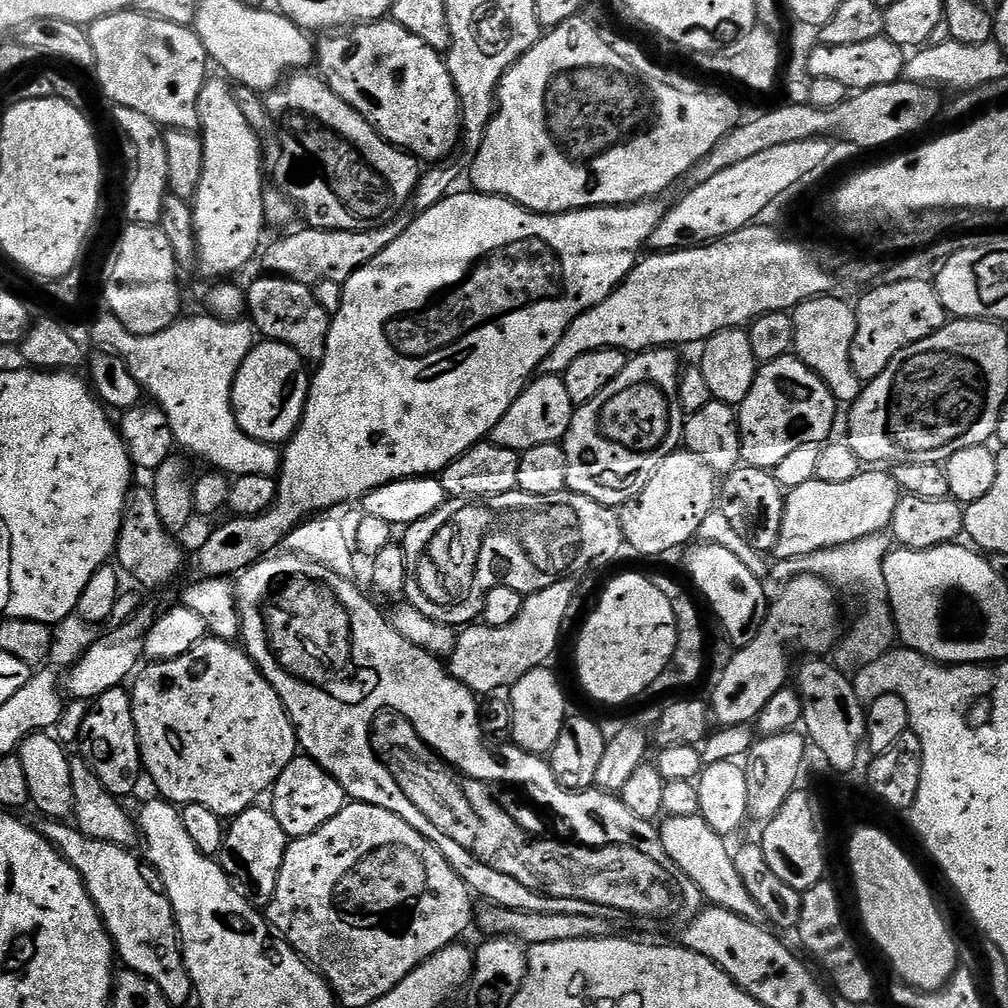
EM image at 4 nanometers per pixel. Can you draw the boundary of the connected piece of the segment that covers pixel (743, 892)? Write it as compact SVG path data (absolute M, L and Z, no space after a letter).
M700 815L690 818L670 816L663 822L665 824L659 825L660 841L666 854L670 854L670 858L684 871L686 878L690 878L700 887L705 901L717 908L730 910L755 924L761 923L764 920L762 910L758 902L754 902L754 898L750 896L750 890L742 886L742 877L738 870L734 870L733 853L730 848L728 852L724 845L727 844L725 837L718 835Z

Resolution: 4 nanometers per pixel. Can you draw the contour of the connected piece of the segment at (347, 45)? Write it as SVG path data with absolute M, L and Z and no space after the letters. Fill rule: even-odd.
M385 18L383 20L374 20L349 27L347 30L336 30L331 34L325 35L324 40L315 45L314 56L320 60L319 75L328 84L330 90L334 90L334 94L338 94L338 98L346 101L354 110L358 110L358 114L362 114L362 118L366 118L366 122L370 122L370 126L376 128L376 133L383 140L388 140L396 148L401 148L403 152L409 152L411 156L416 157L417 161L425 162L440 162L451 154L455 148L458 148L460 135L460 99L457 96L456 87L453 84L453 79L450 78L450 70L448 69L445 57L434 51L430 46L426 46L426 42L422 42L422 38L414 38L414 34L410 34L410 30L406 30L402 26L398 26L395 20Z

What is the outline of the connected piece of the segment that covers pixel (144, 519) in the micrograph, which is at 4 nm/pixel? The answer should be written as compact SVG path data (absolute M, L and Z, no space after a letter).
M133 487L128 507L124 509L124 521L114 553L115 563L125 573L128 571L142 587L160 588L170 583L184 568L184 552L176 545L176 540L177 537L162 526L162 518L158 518L158 506L151 487Z

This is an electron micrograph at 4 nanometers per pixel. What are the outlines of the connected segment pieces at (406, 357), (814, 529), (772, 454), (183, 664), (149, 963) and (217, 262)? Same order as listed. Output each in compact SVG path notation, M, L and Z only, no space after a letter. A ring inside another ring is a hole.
M475 190L467 191L449 194L434 206L430 206L430 210L419 213L415 217L416 220L413 219L409 223L408 229L397 240L390 242L386 250L382 250L382 254L378 254L369 264L363 264L350 279L344 281L342 306L331 317L328 325L326 354L310 376L304 416L282 452L276 501L257 516L228 518L225 524L218 525L201 542L200 549L196 552L196 568L200 571L201 577L235 577L257 560L263 560L269 554L275 553L283 545L284 537L297 524L309 519L315 513L312 512L315 508L336 508L347 500L359 501L366 493L373 492L383 484L389 484L391 480L439 474L451 460L458 458L485 438L491 437L506 410L514 406L514 402L537 375L546 354L550 354L550 350L558 346L558 338L566 334L570 322L574 322L574 318L578 318L586 310L598 306L598 302L605 300L632 273L632 267L638 263L645 251L644 244L646 248L652 239L652 232L658 226L658 222L662 222L666 211L666 204L663 204L665 201L653 198L642 200L638 204L579 208L576 212L545 214L530 212L527 208L521 208L513 200L506 200L502 196L485 196Z
M862 470L851 482L822 482L811 480L797 488L787 489L782 514L782 530L774 549L776 560L797 560L818 550L837 548L850 542L891 529L894 506L898 506L902 493L895 475L888 470Z
M789 354L769 364L759 365L754 386L750 394L738 406L738 423L740 425L740 459L749 468L770 470L782 462L797 446L806 446L806 442L823 445L833 435L832 427L836 424L838 401L832 397L826 382L814 374L800 361L800 357Z
M205 638L199 640L186 654L182 654L173 660L157 660L139 669L135 677L136 685L130 688L132 697L132 713L134 714L134 726L136 727L136 740L140 743L140 758L143 771L156 783L156 788L163 799L177 805L197 804L206 806L206 810L214 810L214 814L220 817L235 818L243 814L245 810L253 807L260 795L267 793L275 784L276 780L290 766L290 762L298 755L298 741L296 738L296 727L288 717L283 702L278 694L270 686L270 682L261 674L256 663L248 656L243 647L237 646L230 640L218 640Z
M40 818L37 821L34 824L36 831L43 834L64 855L64 859L70 862L70 866L74 866L74 870L78 870L94 906L100 911L104 926L108 929L108 935L112 938L115 955L119 959L120 956L124 959L123 967L150 978L150 982L154 982L158 986L158 990L162 990L162 994L166 994L168 1005L184 1004L188 999L191 1001L194 989L190 974L184 965L184 951L180 949L180 934L176 930L176 916L172 912L172 903L155 883L152 885L144 877L144 872L140 869L139 858L125 845L90 838L84 835L79 828L63 819Z
M205 79L200 97L198 110L200 111L200 127L204 142L204 169L202 178L198 182L196 195L192 197L192 217L196 231L196 250L198 264L208 276L212 278L232 278L235 272L240 272L252 259L257 259L258 249L261 247L260 235L266 229L264 218L264 176L260 173L260 140L257 129L246 122L242 110L238 107L233 85L227 79Z

